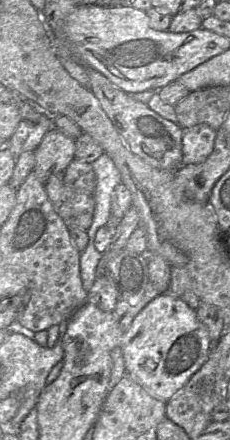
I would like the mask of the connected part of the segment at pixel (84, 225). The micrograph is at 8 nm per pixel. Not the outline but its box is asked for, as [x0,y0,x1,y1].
[45,174,95,229]

